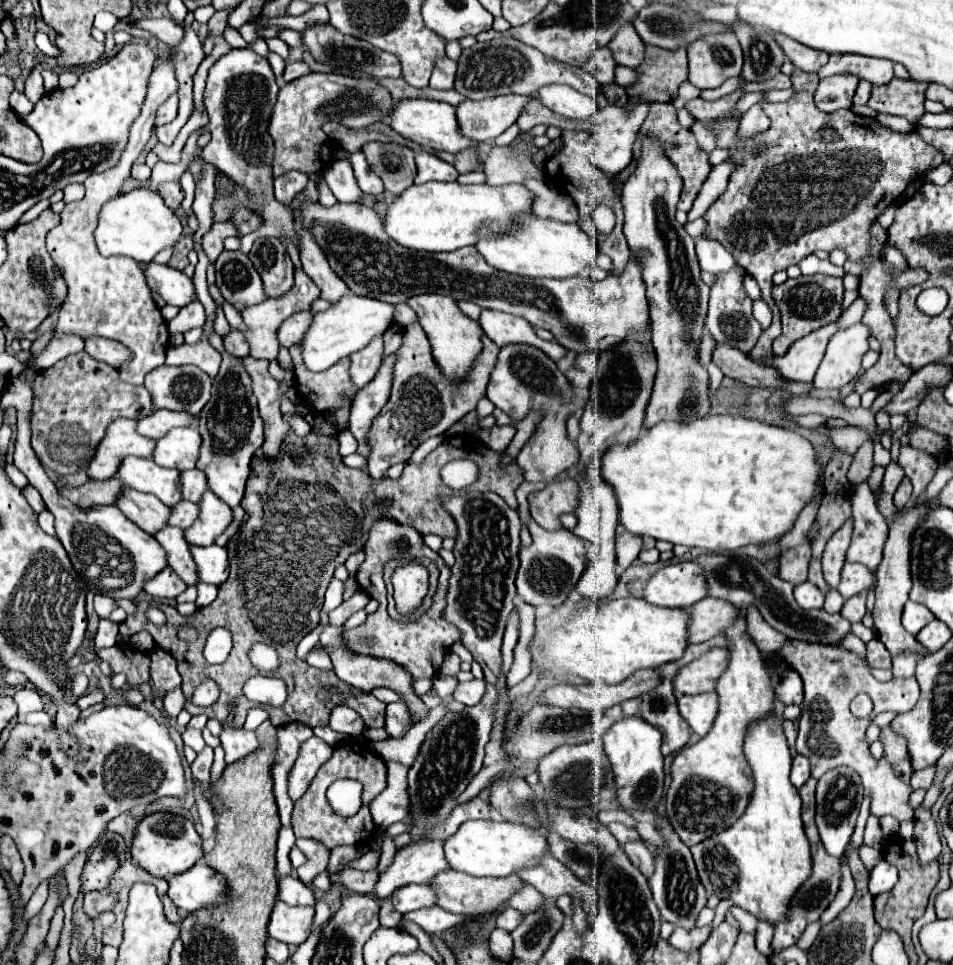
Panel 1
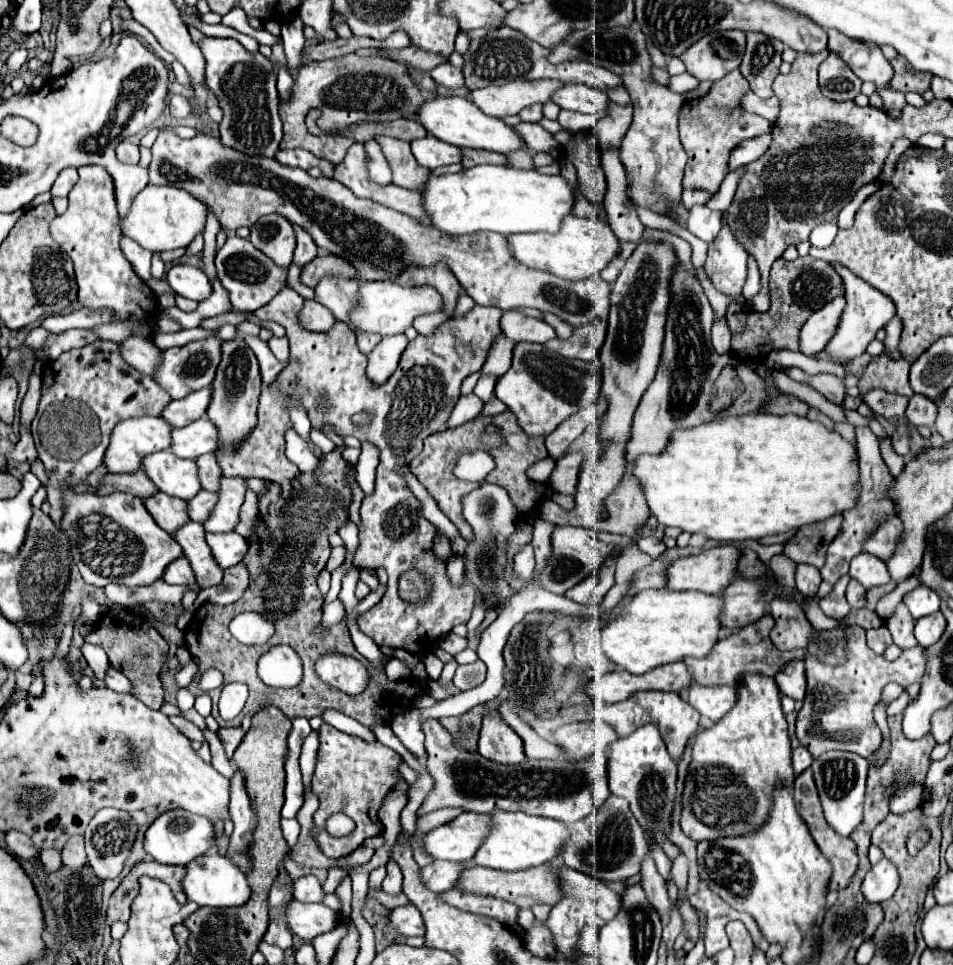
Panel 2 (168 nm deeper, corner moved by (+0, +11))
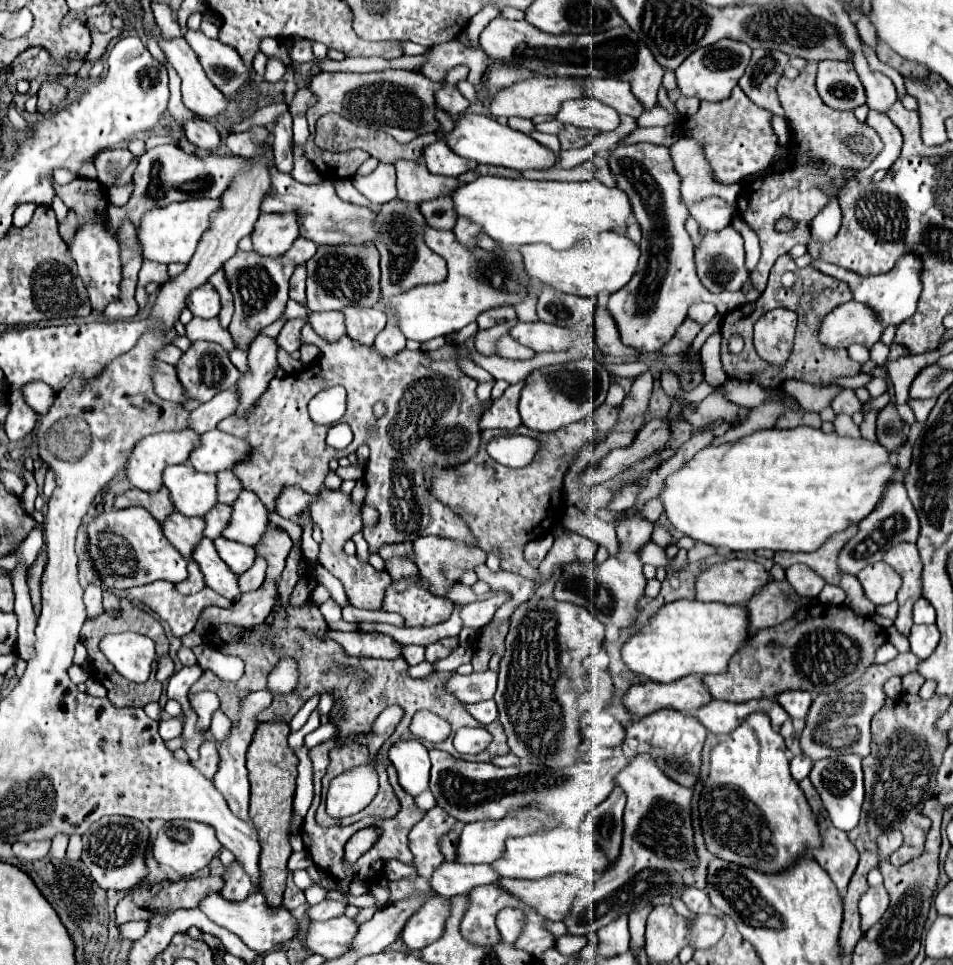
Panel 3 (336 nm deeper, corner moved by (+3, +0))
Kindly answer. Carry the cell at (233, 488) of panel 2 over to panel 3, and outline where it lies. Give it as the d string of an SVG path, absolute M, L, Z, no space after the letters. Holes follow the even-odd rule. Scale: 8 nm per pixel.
M243 490L237 502L233 504L233 516L223 536L247 546L255 546L267 532L269 526L267 516L269 510L263 506L263 502L259 502L259 498L253 492Z

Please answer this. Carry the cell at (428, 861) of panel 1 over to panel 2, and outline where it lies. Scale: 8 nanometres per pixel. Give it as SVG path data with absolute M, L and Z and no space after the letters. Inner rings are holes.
M462 813L454 821L426 833L422 849L432 859L468 863L488 833L486 815Z

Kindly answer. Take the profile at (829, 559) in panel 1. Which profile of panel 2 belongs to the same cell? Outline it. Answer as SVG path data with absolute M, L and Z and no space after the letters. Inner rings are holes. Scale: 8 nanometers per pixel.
M856 427L856 447L858 447L858 455L860 455L860 481L858 481L858 499L856 505L850 511L844 511L842 517L842 527L840 533L836 535L836 539L828 545L826 551L826 563L820 569L822 579L828 583L836 583L842 575L848 573L848 565L850 559L854 555L858 555L862 551L862 543L864 539L874 531L874 527L888 519L890 515L894 515L894 507L892 503L886 499L886 489L892 485L892 475L888 471L888 467L884 465L882 457L880 457L880 443L874 437L874 433L866 427Z

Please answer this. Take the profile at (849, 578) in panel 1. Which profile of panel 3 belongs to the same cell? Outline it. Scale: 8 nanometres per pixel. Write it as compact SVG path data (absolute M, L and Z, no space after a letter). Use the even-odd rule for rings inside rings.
M875 562L867 568L863 568L857 578L861 580L867 598L875 606L893 602L899 592L899 586L901 586L899 574L891 566L887 566L885 562Z

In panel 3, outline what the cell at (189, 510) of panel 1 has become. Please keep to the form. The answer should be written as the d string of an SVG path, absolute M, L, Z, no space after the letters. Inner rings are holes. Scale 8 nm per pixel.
M217 504L207 516L205 516L205 522L207 522L207 528L205 528L205 536L215 540L221 536L221 532L229 526L229 520L231 520L231 506L227 504Z

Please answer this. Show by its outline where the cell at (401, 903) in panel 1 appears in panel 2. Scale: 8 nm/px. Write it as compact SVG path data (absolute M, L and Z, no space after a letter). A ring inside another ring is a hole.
M434 861L420 869L420 879L426 889L434 893L442 893L454 887L458 875L468 867L468 863L448 863L448 861Z

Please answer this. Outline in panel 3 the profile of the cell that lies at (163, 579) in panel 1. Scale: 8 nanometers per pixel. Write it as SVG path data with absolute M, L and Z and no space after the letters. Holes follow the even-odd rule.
M189 560L189 578L185 582L179 582L175 586L181 594L195 594L199 590L205 588L205 582L203 582L203 572L199 570L199 564Z

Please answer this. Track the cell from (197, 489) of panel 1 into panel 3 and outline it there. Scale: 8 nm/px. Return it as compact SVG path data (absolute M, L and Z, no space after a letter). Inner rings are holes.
M223 470L217 474L219 482L217 482L217 490L219 490L219 502L223 504L233 504L235 498L241 494L243 484L239 482L239 478L231 472L231 470Z

